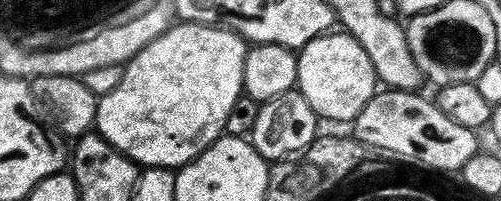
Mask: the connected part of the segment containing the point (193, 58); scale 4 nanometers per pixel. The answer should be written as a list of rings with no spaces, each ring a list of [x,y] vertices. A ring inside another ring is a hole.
[[[174,23],[155,42],[143,46],[124,65],[117,85],[97,101],[95,128],[102,139],[107,141],[121,155],[128,157],[138,166],[151,168],[180,169],[182,164],[190,164],[207,146],[211,146],[222,136],[227,122],[227,113],[235,106],[235,98],[243,94],[243,70],[241,68],[221,68],[217,72],[217,52],[229,52],[232,48],[235,60],[242,61],[247,51],[246,41],[224,26],[212,24]]]

